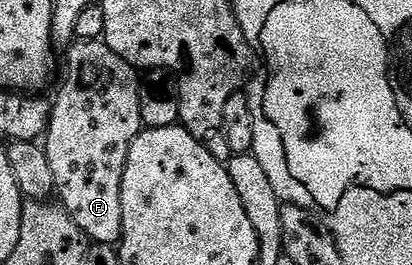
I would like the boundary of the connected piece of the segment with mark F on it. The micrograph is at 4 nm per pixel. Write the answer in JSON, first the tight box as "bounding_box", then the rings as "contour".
{"bounding_box":[45,39,144,245],"contour":[[[102,39],[76,40],[66,53],[63,82],[59,85],[59,94],[51,101],[51,122],[45,134],[45,150],[55,184],[54,196],[61,208],[71,216],[73,223],[77,223],[88,242],[115,245],[123,236],[121,183],[125,175],[125,163],[133,139],[144,128],[137,103],[137,77],[125,59],[121,59],[121,55],[112,51]]]}

